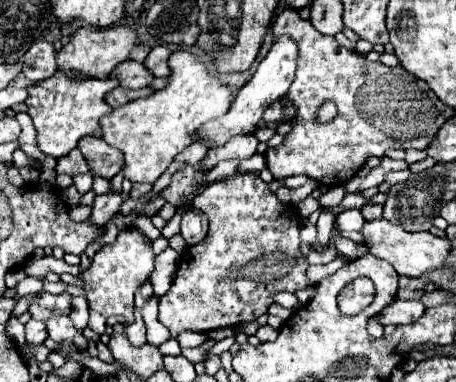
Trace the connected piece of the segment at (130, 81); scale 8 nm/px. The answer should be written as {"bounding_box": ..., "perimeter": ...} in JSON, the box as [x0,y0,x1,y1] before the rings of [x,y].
{"bounding_box":[109,60,153,90],"perimeter":[[[125,60],[123,64],[119,64],[119,68],[115,68],[115,72],[111,72],[109,78],[113,78],[113,74],[119,80],[119,86],[127,90],[145,88],[153,80],[153,74],[141,62],[133,62],[133,60]]]}

